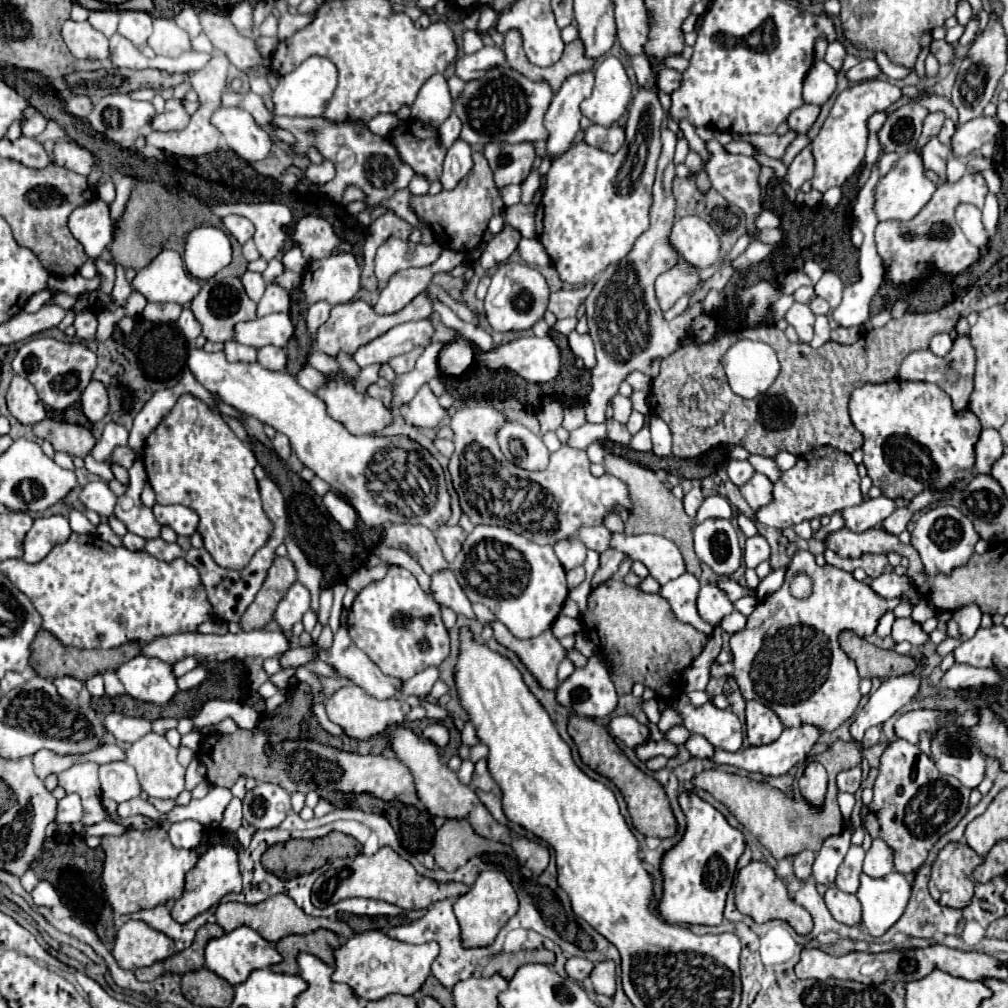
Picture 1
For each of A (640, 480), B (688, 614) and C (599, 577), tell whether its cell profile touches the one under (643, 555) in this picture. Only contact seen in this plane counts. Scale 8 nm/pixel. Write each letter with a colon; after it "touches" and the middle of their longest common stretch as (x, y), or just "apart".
A: touches (664, 537)
B: touches (674, 578)
C: touches (619, 550)

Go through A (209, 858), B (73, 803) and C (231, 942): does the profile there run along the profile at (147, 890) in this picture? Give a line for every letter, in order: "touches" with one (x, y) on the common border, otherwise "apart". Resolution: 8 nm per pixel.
A: touches (184, 878)
B: apart
C: apart

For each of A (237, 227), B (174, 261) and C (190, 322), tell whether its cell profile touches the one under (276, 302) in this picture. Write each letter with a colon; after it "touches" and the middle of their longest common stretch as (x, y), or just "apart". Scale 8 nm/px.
A: apart
B: apart
C: apart

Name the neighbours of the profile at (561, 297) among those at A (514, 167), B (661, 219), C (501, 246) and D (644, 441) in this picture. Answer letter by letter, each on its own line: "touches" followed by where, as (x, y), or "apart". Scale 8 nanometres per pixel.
A: apart
B: touches (590, 292)
C: apart
D: apart

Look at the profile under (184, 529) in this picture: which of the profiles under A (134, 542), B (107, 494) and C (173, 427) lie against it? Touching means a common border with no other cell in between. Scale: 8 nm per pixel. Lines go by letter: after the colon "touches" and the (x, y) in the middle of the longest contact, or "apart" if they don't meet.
A: apart
B: apart
C: touches (186, 507)

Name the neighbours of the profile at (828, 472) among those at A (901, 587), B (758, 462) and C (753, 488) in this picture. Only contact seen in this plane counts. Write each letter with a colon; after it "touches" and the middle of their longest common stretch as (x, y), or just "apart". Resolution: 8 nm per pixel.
A: apart
B: touches (779, 477)
C: touches (771, 501)

